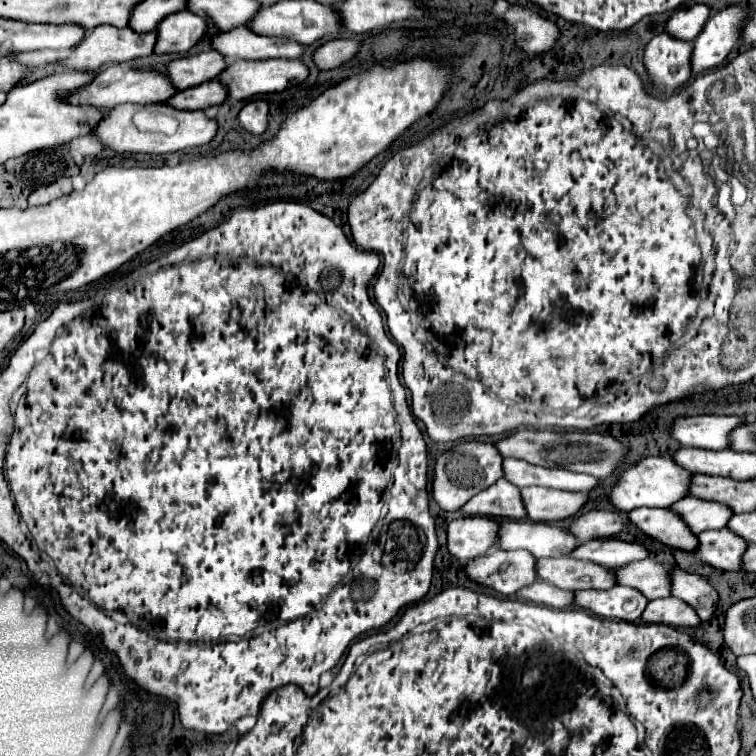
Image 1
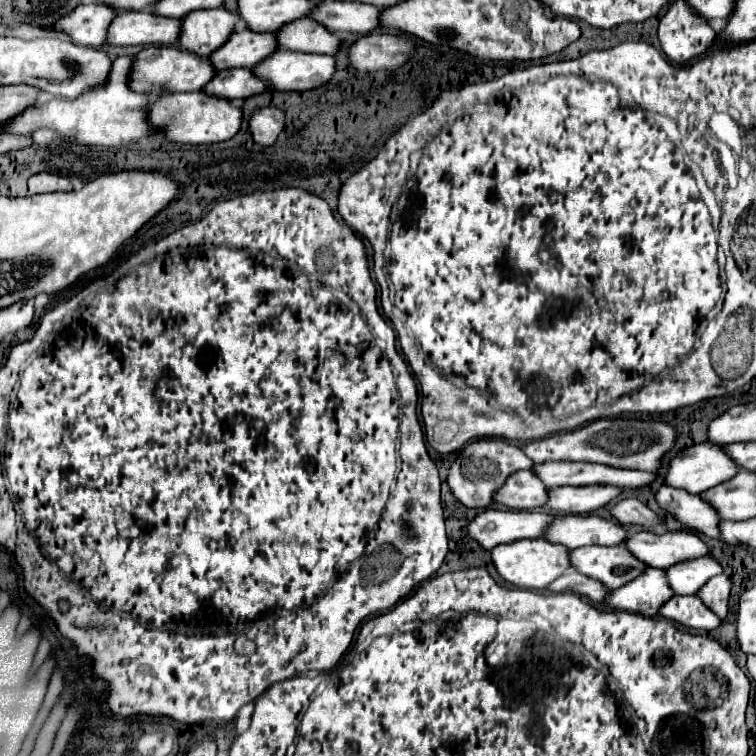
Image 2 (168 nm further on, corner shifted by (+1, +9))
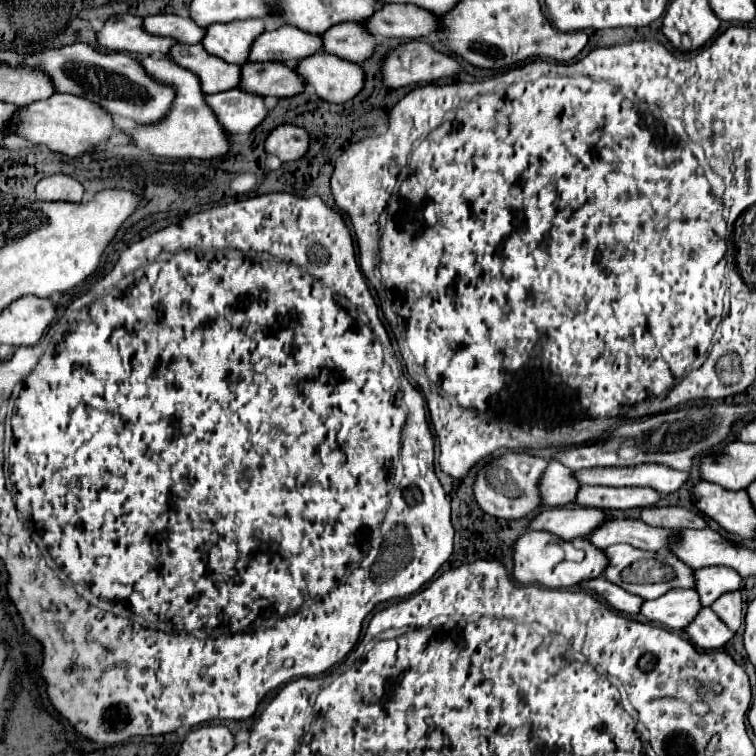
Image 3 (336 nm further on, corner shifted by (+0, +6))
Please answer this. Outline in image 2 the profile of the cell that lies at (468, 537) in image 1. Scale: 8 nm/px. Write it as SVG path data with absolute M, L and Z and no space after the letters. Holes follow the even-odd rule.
M488 507L480 511L474 519L468 521L466 533L470 539L478 541L482 549L490 551L500 543L512 543L524 537L540 537L546 523L552 521L552 513L524 513L524 511L508 511Z

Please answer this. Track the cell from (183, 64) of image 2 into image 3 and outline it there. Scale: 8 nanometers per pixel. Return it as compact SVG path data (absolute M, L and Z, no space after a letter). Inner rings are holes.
M177 44L173 60L187 70L191 68L201 78L205 94L233 90L241 84L241 66L227 64L225 60L209 54L201 44Z

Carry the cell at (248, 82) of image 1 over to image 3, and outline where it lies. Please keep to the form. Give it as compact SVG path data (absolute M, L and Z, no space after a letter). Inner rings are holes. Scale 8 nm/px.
M327 52L301 60L297 70L301 70L305 84L313 86L319 98L333 104L343 104L355 98L365 86L365 72L359 64Z

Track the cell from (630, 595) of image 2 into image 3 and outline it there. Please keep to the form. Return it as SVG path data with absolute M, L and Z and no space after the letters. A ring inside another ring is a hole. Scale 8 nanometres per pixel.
M673 588L657 600L649 600L643 604L641 614L649 622L657 622L671 630L685 630L701 610L699 594L695 590Z

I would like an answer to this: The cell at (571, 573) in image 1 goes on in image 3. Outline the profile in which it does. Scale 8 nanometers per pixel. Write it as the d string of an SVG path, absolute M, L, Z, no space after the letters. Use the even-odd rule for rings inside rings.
M615 544L609 546L605 550L605 554L609 556L609 566L605 570L605 578L617 586L621 586L623 590L637 594L645 600L657 600L659 596L663 596L665 592L669 592L671 588L695 588L695 576L693 576L693 568L687 566L685 562L681 562L675 554L657 554L657 552L645 552L645 550L637 550L629 544Z

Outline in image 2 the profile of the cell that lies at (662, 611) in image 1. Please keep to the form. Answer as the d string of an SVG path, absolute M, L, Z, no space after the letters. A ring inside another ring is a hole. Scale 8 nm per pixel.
M674 595L658 613L674 623L700 631L712 631L720 625L720 619L696 595Z

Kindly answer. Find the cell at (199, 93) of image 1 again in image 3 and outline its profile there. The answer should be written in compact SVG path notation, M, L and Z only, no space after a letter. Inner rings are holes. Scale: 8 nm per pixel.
M247 62L241 66L241 90L287 98L301 94L305 90L305 82L297 74L295 66L285 62Z

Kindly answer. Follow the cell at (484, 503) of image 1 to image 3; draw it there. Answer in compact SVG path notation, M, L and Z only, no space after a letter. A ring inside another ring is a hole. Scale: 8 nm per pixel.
M551 460L545 478L541 478L541 494L545 506L565 506L575 502L581 484L575 478L575 472L563 466L559 460Z

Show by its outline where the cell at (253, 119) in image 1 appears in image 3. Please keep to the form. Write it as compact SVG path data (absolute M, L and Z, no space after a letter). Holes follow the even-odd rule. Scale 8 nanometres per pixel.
M283 124L277 126L265 140L265 152L277 156L281 162L293 162L307 154L309 134L305 128Z

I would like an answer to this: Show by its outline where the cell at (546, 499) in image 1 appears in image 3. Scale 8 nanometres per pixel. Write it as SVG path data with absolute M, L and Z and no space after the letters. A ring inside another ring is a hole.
M583 486L577 494L579 506L593 506L599 510L629 510L653 506L663 498L653 488L609 488L609 486Z

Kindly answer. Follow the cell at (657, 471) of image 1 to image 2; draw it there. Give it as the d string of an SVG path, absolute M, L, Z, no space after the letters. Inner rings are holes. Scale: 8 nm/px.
M700 443L678 451L668 461L664 483L688 493L702 493L736 475L736 463L716 443Z

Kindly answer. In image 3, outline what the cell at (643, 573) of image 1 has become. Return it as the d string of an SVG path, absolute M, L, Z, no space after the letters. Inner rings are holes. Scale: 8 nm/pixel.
M725 566L695 570L695 580L703 606L711 606L719 596L741 588L741 576Z

